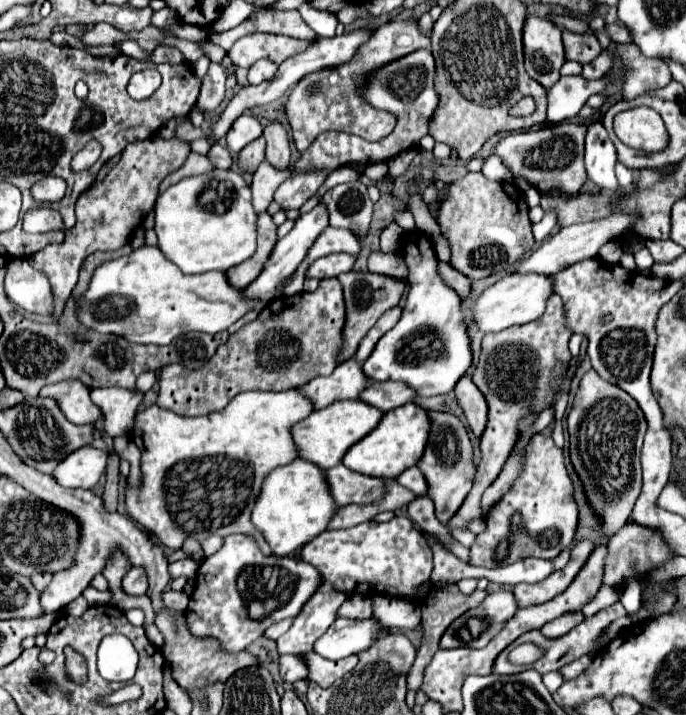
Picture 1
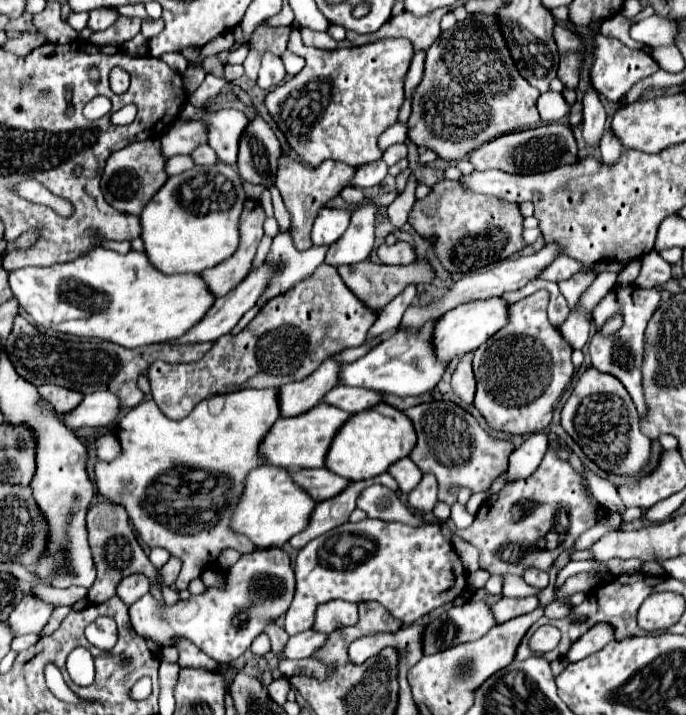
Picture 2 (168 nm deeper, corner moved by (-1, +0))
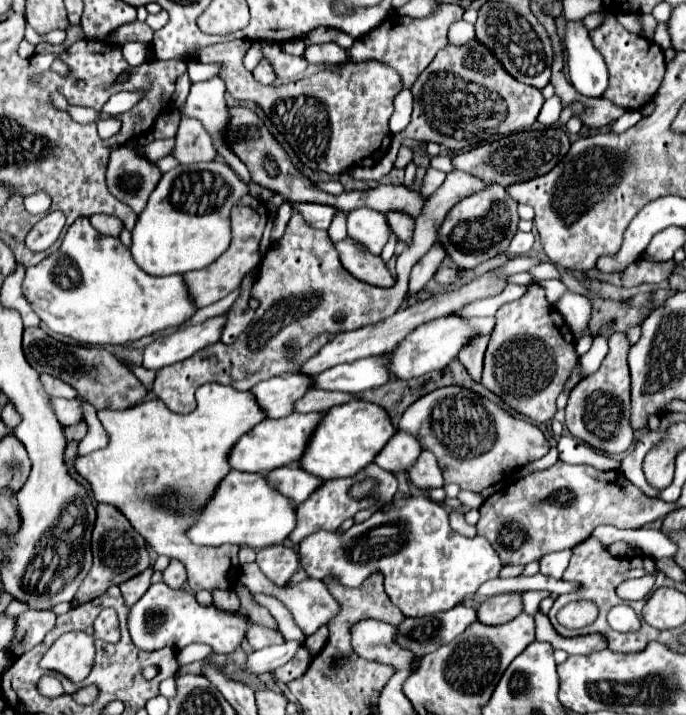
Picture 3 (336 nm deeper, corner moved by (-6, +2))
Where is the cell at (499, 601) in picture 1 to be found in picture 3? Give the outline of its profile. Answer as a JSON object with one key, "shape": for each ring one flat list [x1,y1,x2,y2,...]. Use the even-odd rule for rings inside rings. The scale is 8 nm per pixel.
{"shape":[[459,604,433,616,405,618,397,628,395,640,403,648,413,650,417,658,421,658,455,640,473,622,477,622,477,610]]}

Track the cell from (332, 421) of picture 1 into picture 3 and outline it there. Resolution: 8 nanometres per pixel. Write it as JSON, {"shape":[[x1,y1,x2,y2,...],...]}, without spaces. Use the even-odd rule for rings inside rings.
{"shape":[[291,414,279,420,263,420,251,432,247,432,233,448,229,456,229,464,241,472,271,472,281,466,299,466,299,456,303,456,303,448,307,448,307,440,311,440,311,432,315,432,315,424,323,420,323,414]]}

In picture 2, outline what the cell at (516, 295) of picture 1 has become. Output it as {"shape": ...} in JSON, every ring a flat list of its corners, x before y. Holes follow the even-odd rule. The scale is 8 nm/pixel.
{"shape":[[488,298,482,302,468,302,450,312,446,312,440,320,434,322,432,330,432,348,442,364,450,364,454,358,460,358,466,352,474,352,480,344,484,344,490,336,494,336,502,326,506,326,506,308,510,304,502,298]]}

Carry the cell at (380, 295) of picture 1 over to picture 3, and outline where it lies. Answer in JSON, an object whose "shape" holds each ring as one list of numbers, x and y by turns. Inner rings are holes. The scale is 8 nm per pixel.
{"shape":[[345,238,337,242,335,248,339,252,339,260,343,268,355,278,359,278,361,282,367,282,371,286,381,286,381,288,391,288,395,284,395,278,391,276,385,262,379,256,369,254,359,244]]}

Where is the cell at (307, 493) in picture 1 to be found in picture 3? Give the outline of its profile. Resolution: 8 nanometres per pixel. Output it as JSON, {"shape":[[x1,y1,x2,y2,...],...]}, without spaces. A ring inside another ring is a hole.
{"shape":[[233,470,217,488,215,496,207,502,201,520,191,526,189,540,199,544,199,546,221,546,221,544,239,544,239,546,251,546,251,548,265,548,273,544,281,544,287,540,287,536,295,528,295,508,297,504,291,504,287,496,279,496,271,484,267,484,265,474,247,474,247,472,237,472]]}

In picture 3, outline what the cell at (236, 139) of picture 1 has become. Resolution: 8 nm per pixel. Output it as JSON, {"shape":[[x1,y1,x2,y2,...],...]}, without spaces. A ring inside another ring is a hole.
{"shape":[[215,76,213,80,191,84,189,96,179,112,187,118,199,120,205,126,205,130,209,132,213,146,217,148,217,154,239,174,239,178,249,182,249,172,247,172,245,164,231,152,227,138,225,138,227,124,229,124,229,108,225,104,223,80,219,76]]}

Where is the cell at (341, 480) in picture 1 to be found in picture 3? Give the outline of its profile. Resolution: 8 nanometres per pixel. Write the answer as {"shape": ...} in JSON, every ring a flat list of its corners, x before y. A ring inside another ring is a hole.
{"shape":[[283,466,275,468,273,472,267,472,267,480,287,498,291,498,295,504,301,504,323,484,325,480,319,480,317,476,311,476,309,472,303,472,299,466]]}

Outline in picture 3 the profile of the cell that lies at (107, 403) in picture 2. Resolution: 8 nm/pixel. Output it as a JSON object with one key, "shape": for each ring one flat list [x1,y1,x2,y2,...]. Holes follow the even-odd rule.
{"shape":[[51,398,51,404,55,408,55,414,63,426,79,424,83,422,83,408,77,398,65,400,65,398]]}

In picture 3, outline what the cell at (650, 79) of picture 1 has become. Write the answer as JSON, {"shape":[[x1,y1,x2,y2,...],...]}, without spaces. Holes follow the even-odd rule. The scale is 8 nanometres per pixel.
{"shape":[[603,18,603,24,597,26,591,36,593,36,593,46,601,52,609,70,609,88,605,90,603,98,627,110,637,110,647,102,651,102,665,74,663,50,651,40,627,32,627,28,623,28,617,22,617,18]]}

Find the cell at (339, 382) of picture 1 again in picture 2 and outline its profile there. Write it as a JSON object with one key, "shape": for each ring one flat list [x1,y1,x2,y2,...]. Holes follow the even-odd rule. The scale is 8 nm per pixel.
{"shape":[[324,360,318,370,298,382,278,386,278,406,280,416,298,416,314,408,324,394,338,384,338,362]]}

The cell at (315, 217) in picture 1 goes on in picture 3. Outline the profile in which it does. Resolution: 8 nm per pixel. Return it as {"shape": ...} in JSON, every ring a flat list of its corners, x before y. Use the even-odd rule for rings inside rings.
{"shape":[[219,314,219,316,207,318,201,324,187,326,173,334,153,340,143,350,143,366,151,370,159,370,167,364,181,362,211,344,221,342,221,332,225,322,227,322,227,314]]}

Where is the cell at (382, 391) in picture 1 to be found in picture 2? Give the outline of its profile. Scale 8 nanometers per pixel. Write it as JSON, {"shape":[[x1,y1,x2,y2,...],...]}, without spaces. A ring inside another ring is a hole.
{"shape":[[338,384,322,398,322,402,336,406,348,414,356,414,356,412,362,412,362,410,382,402,382,394,374,394,372,390,362,390,362,388]]}

